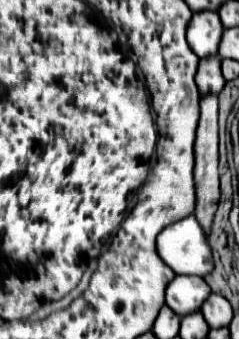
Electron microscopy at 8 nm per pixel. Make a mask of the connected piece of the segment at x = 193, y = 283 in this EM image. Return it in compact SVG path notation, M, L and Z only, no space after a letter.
M176 275L166 287L166 305L176 315L182 317L198 311L208 295L210 295L210 287L202 277Z

